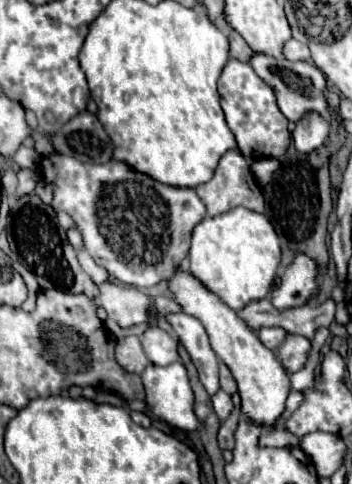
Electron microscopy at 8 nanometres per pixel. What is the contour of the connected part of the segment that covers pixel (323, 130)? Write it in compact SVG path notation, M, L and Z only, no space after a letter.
M317 111L305 113L297 121L297 129L293 131L293 143L299 153L309 153L319 149L329 133L329 121Z

